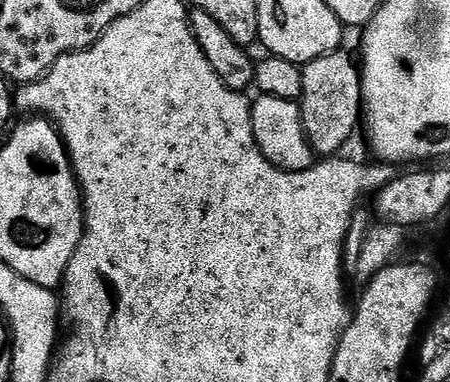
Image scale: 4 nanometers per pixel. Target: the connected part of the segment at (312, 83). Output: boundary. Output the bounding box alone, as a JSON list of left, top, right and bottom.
[300,48,362,156]

